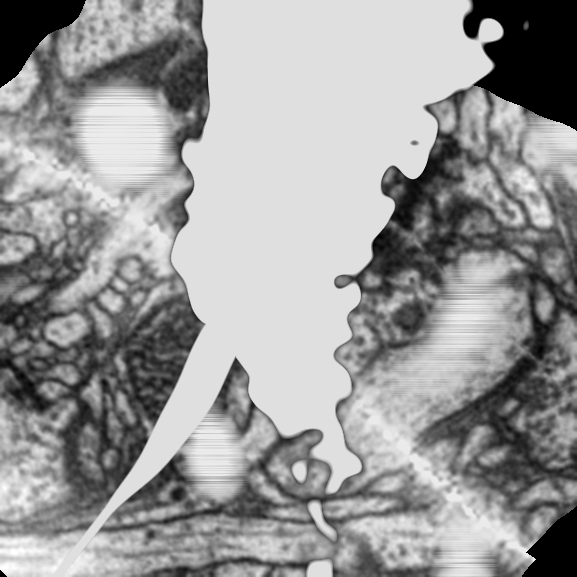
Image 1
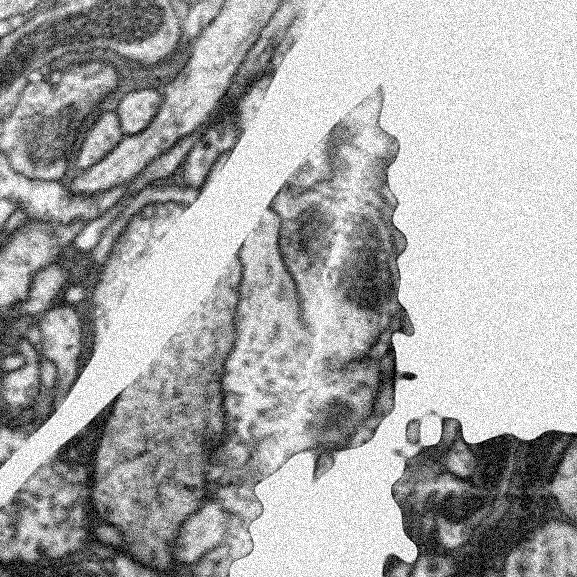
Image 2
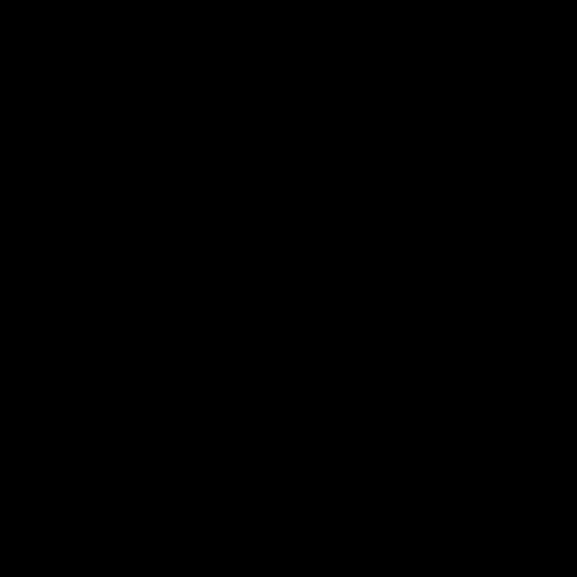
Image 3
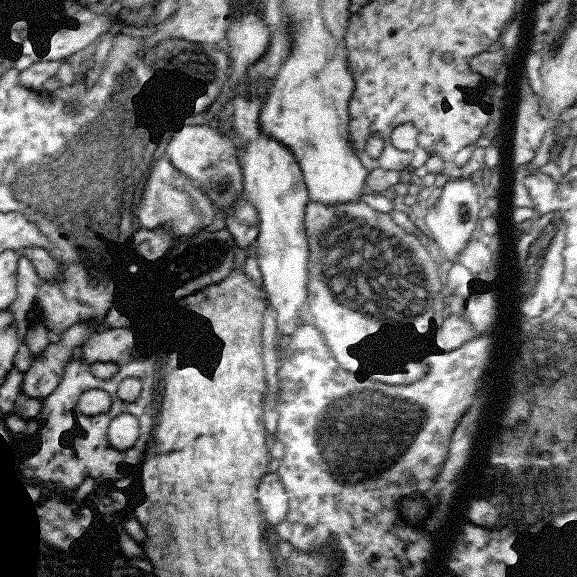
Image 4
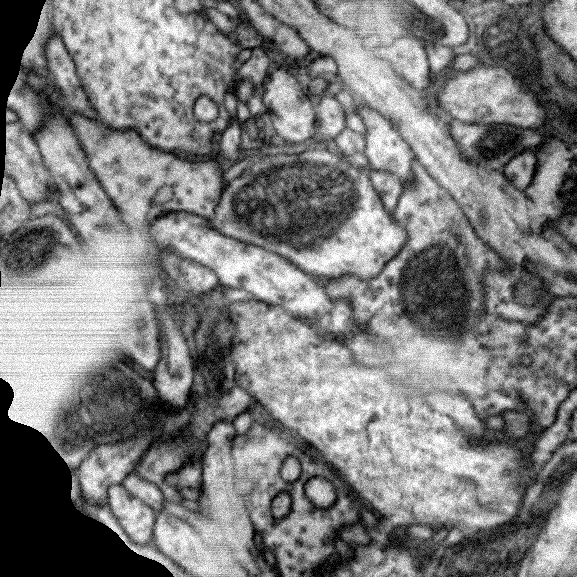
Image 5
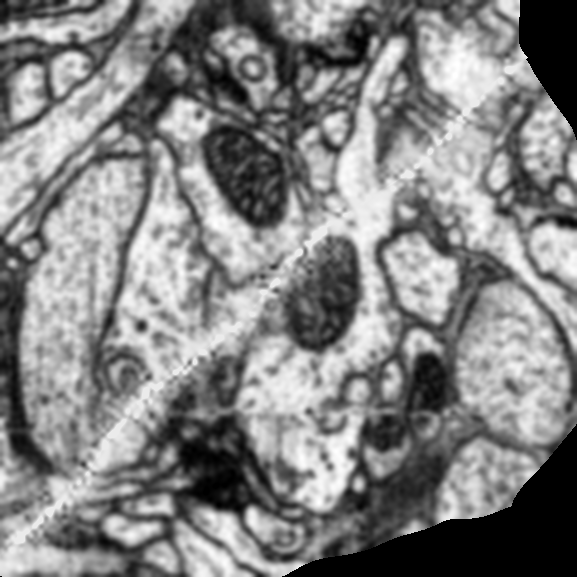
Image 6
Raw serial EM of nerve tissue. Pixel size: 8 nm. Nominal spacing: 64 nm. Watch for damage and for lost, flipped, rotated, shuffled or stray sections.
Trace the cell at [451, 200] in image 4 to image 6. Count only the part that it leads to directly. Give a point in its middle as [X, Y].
[338, 123]

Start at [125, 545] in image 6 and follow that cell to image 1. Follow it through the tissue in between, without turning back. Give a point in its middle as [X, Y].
[526, 188]

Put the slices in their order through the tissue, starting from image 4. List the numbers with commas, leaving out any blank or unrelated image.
4, 5, 2, 1, 6

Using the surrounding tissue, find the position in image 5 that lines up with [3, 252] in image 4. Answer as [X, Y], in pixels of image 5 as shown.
[112, 496]

